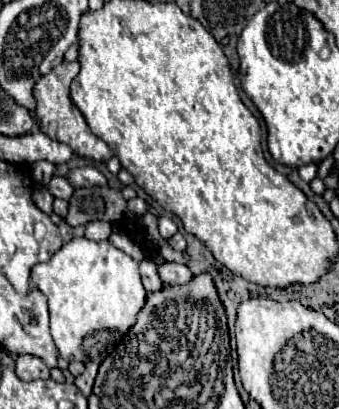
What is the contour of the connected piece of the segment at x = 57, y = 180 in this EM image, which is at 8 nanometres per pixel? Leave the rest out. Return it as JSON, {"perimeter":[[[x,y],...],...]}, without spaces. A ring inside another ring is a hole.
{"perimeter":[[[53,177],[51,183],[49,183],[49,191],[51,191],[55,197],[59,197],[59,199],[69,201],[75,189],[73,189],[73,185],[67,181],[67,177]]]}

